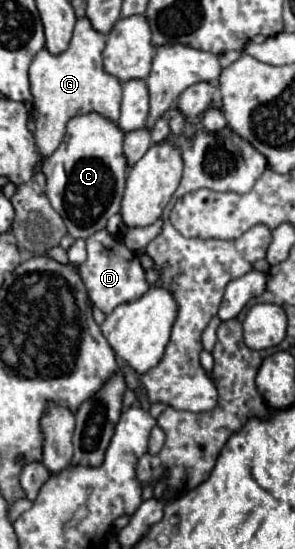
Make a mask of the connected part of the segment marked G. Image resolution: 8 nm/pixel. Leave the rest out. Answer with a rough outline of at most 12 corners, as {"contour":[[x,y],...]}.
{"contour":[[77,20],[63,54],[29,68],[35,144],[51,156],[73,116],[119,118],[105,36]]}

